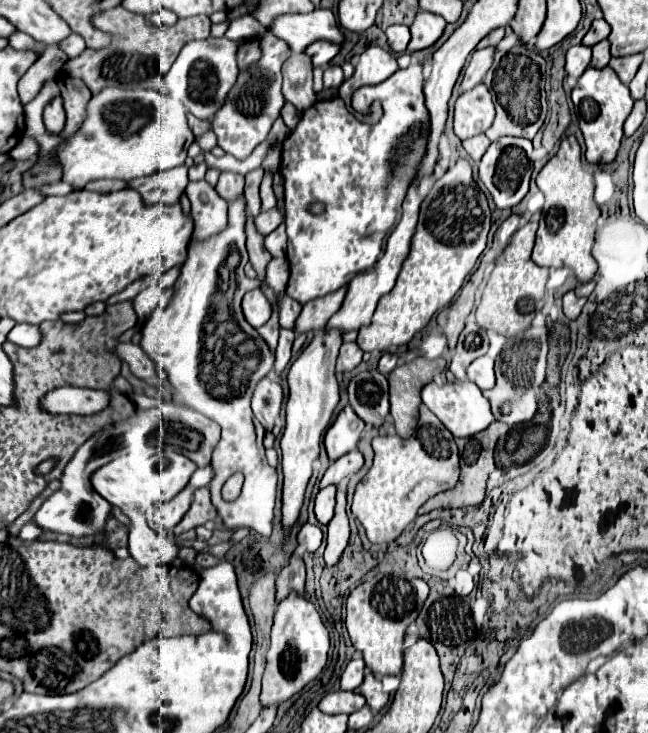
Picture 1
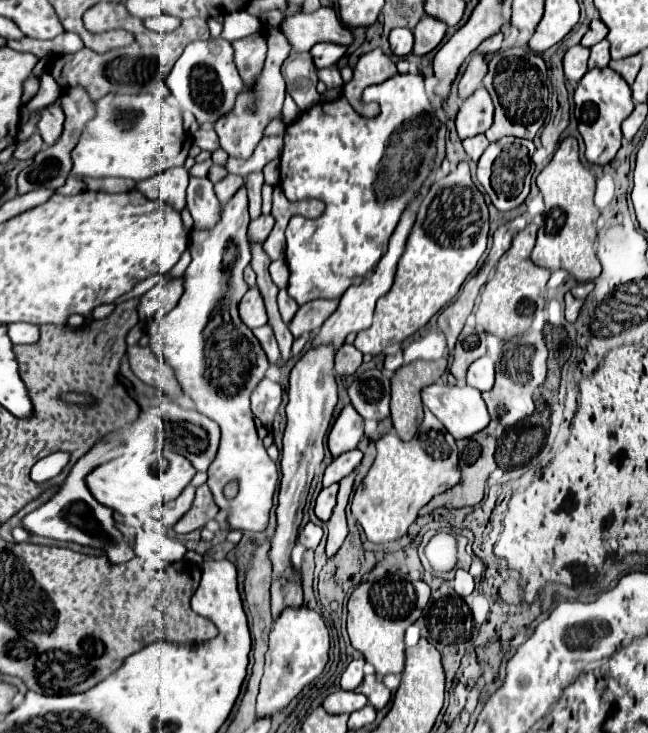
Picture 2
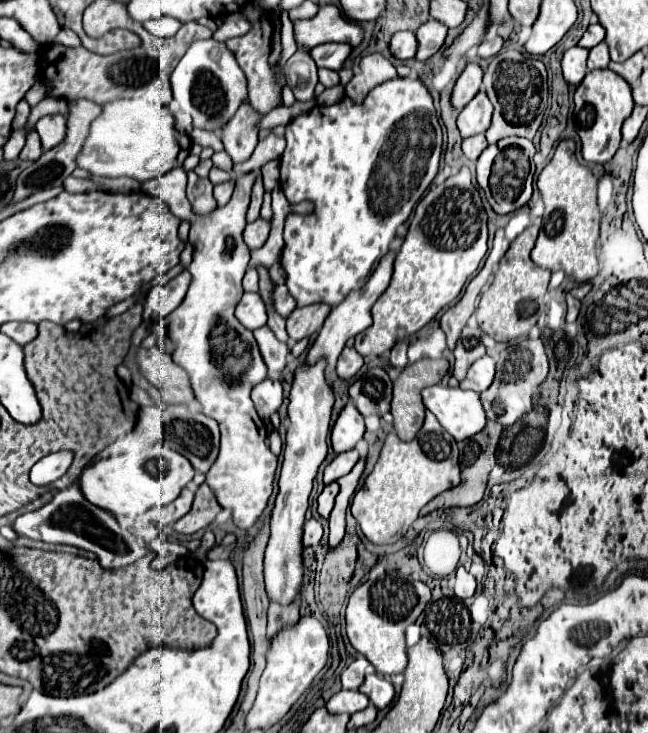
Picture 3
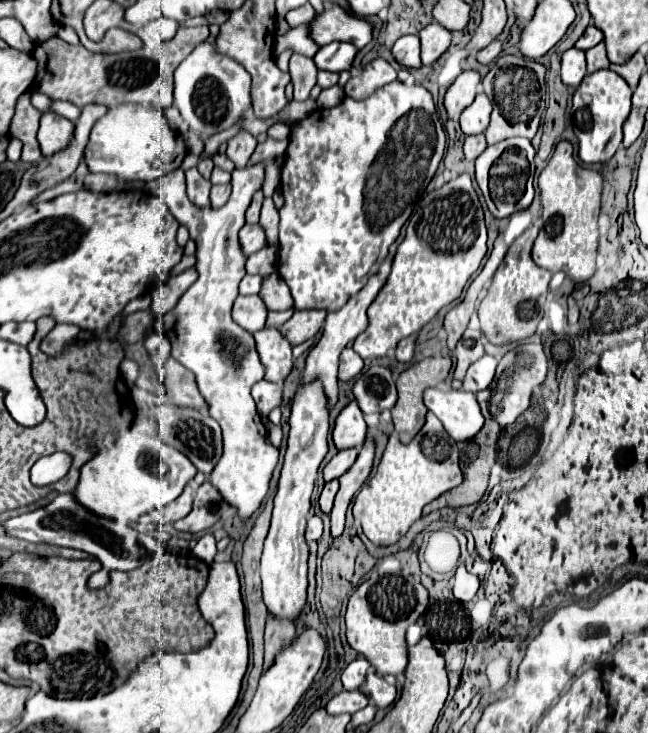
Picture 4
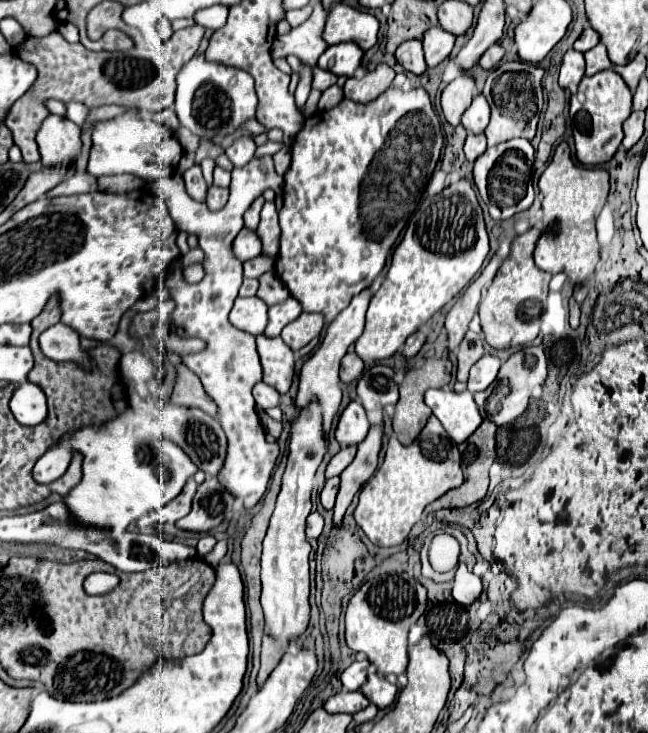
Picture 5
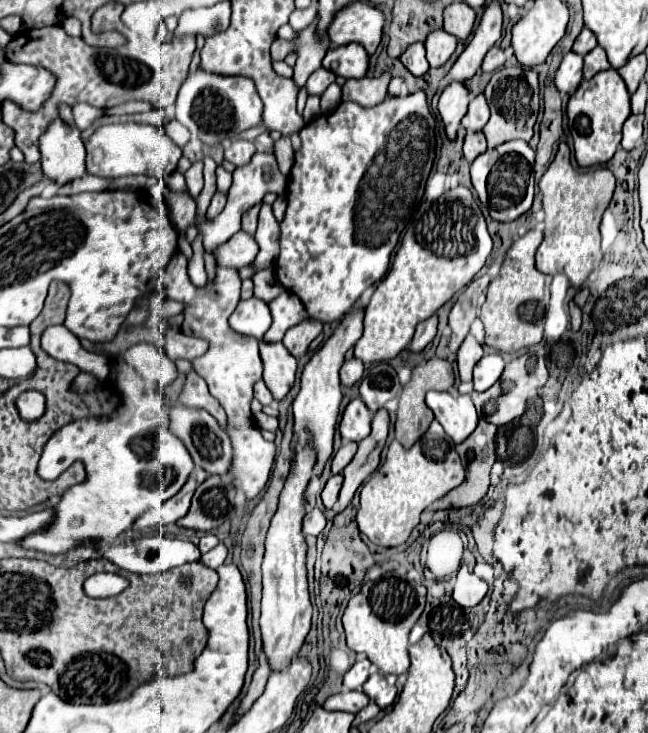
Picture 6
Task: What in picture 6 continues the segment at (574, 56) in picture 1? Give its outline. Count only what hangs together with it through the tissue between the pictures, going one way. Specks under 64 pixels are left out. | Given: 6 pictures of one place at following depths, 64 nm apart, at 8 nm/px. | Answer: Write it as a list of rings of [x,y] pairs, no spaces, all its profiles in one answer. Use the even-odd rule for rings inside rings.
[[[568,52],[554,76],[554,86],[560,94],[574,94],[578,84],[582,82],[582,56],[576,52]]]

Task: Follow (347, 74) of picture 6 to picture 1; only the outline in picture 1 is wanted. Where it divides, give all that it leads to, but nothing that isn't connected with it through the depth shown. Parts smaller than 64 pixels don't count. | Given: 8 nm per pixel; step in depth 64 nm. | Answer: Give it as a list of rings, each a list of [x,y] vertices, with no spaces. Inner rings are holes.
[[[314,42],[306,48],[306,54],[312,58],[314,68],[324,68],[330,64],[330,60],[340,52],[338,44],[332,42]]]

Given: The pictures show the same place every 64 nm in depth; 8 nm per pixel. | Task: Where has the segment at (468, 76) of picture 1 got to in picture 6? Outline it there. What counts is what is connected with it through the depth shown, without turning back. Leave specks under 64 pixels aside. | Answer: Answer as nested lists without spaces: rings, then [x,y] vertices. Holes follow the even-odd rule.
[[[458,82],[450,84],[442,92],[440,102],[438,102],[438,112],[444,122],[444,132],[446,132],[448,140],[456,140],[456,130],[460,126],[460,120],[466,114],[468,102],[470,102],[470,96],[468,96],[468,90],[464,84],[458,84]]]

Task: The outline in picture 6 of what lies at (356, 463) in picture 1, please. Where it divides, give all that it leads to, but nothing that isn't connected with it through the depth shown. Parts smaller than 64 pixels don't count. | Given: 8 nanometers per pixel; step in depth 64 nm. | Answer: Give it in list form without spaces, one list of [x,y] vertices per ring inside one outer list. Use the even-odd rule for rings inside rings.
[[[344,442],[342,444],[342,448],[334,454],[334,458],[332,458],[332,474],[338,474],[338,472],[342,472],[346,466],[348,466],[348,462],[354,458],[354,454],[356,454],[356,448],[358,448],[358,444],[356,442]]]

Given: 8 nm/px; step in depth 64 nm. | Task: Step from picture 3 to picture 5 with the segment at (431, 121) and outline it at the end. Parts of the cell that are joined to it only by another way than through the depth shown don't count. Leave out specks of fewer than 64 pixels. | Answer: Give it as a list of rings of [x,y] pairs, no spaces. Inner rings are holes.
[[[388,88],[370,104],[342,100],[328,112],[310,116],[292,144],[292,164],[284,174],[284,206],[280,210],[280,254],[276,274],[292,296],[300,300],[304,312],[322,314],[334,320],[350,300],[366,290],[384,270],[386,258],[396,244],[406,220],[414,212],[426,182],[440,158],[442,126],[428,92],[414,88],[402,92]]]

